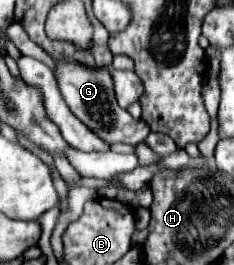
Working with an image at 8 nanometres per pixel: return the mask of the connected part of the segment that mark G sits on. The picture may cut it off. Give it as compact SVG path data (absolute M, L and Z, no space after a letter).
M55 60L55 78L59 84L59 90L69 106L69 110L89 128L93 130L99 138L105 142L127 142L137 146L147 138L151 132L149 126L143 120L135 120L127 110L117 106L115 90L113 90L113 78L111 78L111 68L101 66L101 68L89 68L79 62L71 60Z

